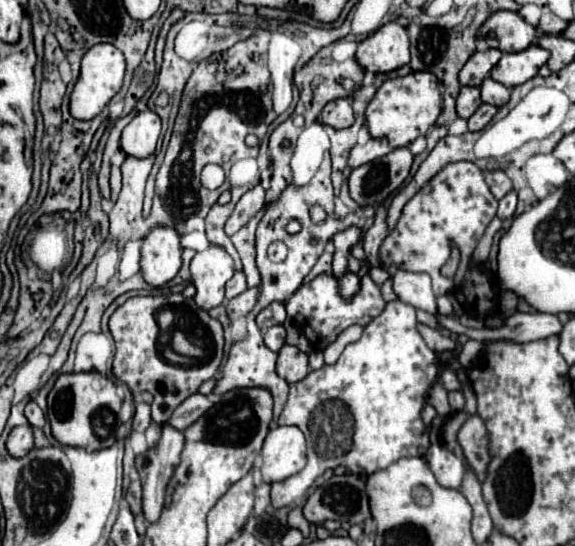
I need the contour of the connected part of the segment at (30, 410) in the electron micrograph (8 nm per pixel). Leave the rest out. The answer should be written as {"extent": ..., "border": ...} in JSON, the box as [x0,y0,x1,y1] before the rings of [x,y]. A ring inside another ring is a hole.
{"extent":[25,400,45,428],"border":[[[33,400],[25,406],[25,418],[27,418],[29,424],[35,426],[35,428],[43,428],[43,424],[45,424],[45,414],[41,412],[41,408],[39,408]]]}

